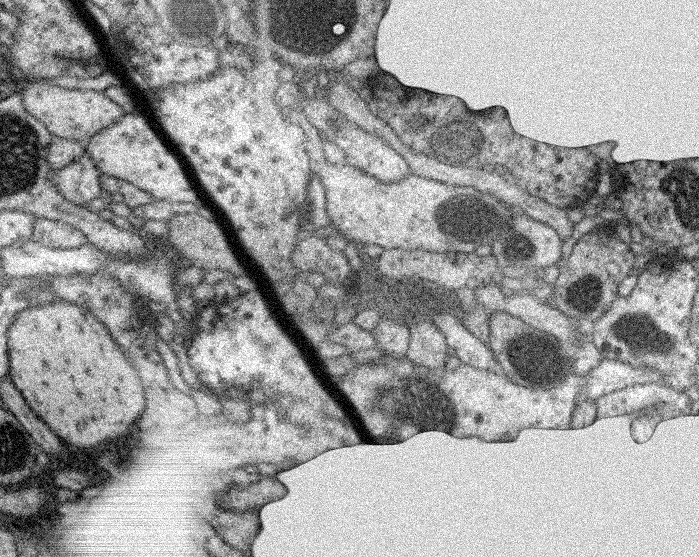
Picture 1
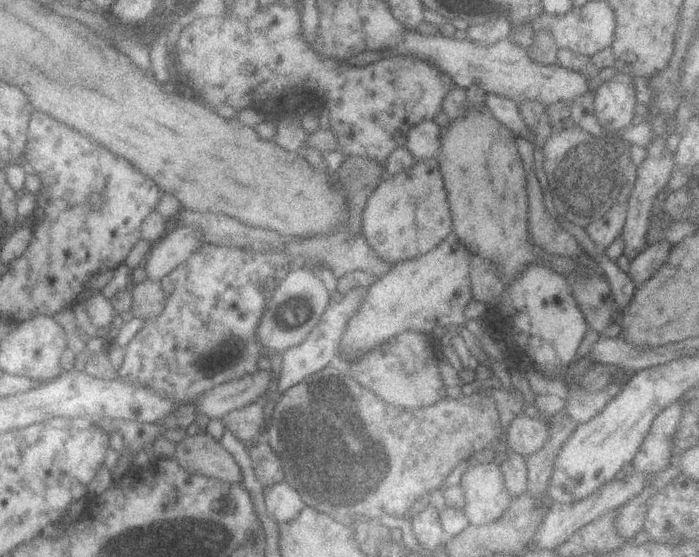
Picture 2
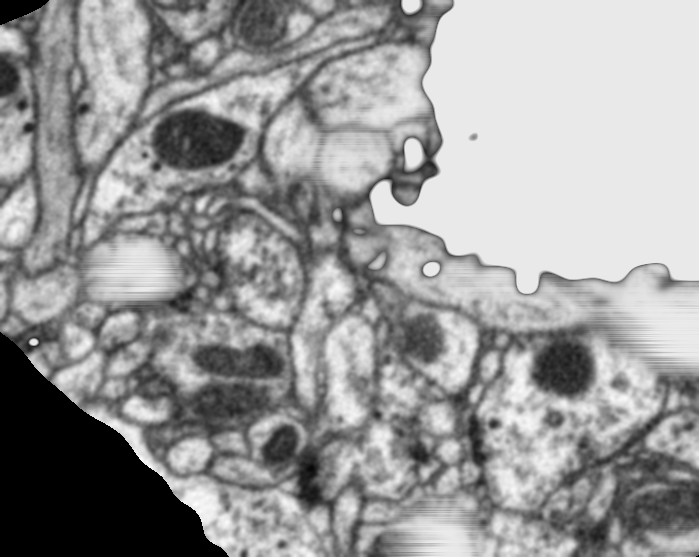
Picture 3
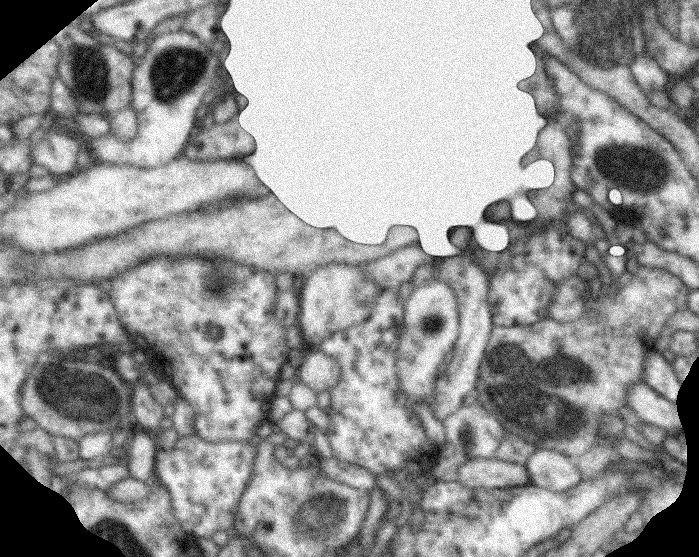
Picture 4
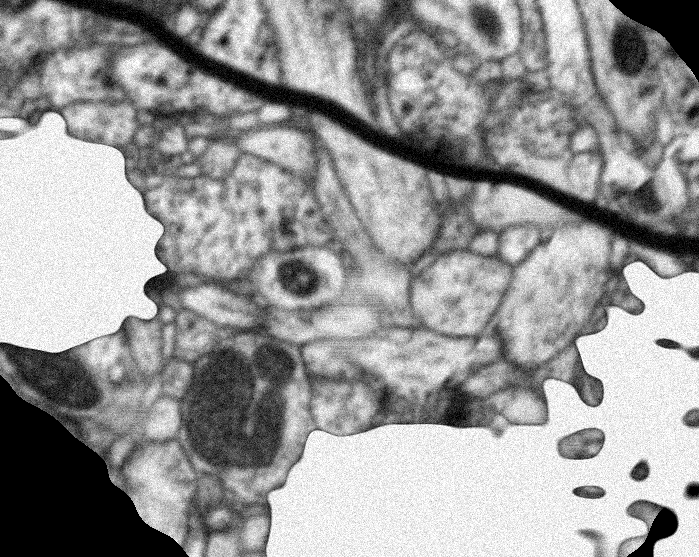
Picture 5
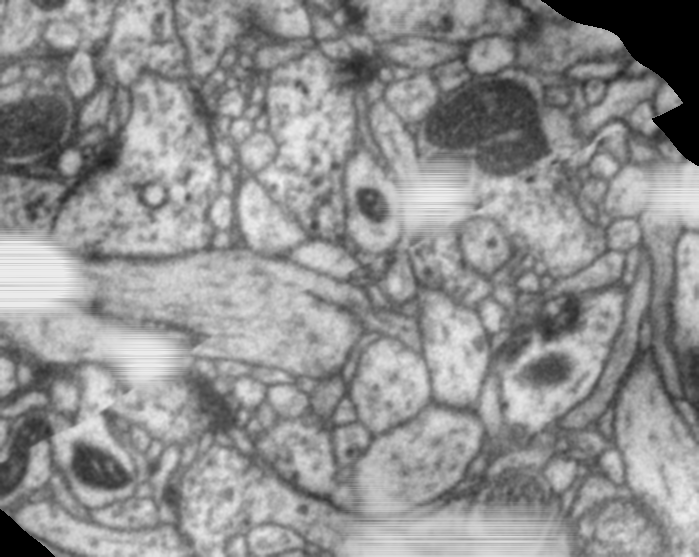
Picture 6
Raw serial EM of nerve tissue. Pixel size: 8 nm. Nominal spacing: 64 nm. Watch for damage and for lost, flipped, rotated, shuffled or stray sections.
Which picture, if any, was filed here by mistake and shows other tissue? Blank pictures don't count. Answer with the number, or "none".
1

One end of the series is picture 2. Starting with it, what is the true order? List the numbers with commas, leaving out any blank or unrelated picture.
2, 5, 6, 4, 3

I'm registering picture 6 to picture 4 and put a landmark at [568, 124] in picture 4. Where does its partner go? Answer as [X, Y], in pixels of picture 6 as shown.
[484, 416]

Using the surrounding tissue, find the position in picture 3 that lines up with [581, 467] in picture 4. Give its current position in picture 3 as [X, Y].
[164, 443]

